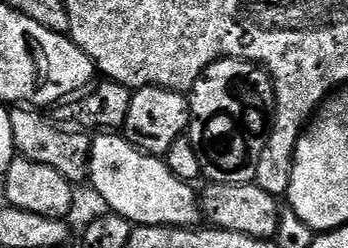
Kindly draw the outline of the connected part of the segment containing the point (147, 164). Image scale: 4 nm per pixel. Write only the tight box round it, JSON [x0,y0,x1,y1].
[89,132,202,228]

